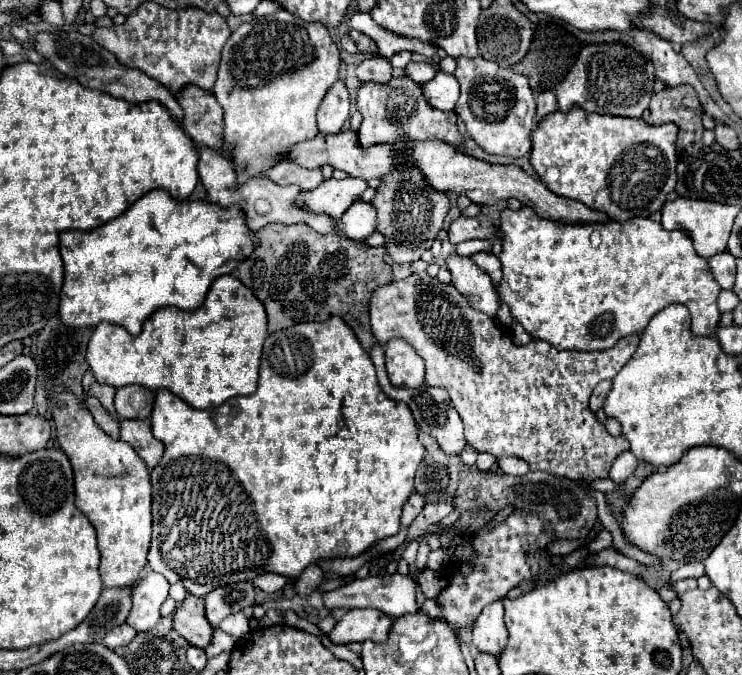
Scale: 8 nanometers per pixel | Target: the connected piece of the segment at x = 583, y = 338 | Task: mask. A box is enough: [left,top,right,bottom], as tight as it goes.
[499,206,719,350]

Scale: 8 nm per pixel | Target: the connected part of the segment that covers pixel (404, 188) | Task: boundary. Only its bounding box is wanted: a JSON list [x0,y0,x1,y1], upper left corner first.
[371,164,449,264]

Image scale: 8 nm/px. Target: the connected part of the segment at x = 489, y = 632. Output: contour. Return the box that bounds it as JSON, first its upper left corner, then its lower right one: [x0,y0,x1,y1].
[473,608,507,656]

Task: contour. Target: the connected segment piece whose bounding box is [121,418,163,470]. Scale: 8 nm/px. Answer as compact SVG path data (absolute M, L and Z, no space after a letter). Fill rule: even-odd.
M121 420L121 440L131 444L135 452L145 460L151 470L163 456L163 442L155 440L151 434L151 422L145 420Z

